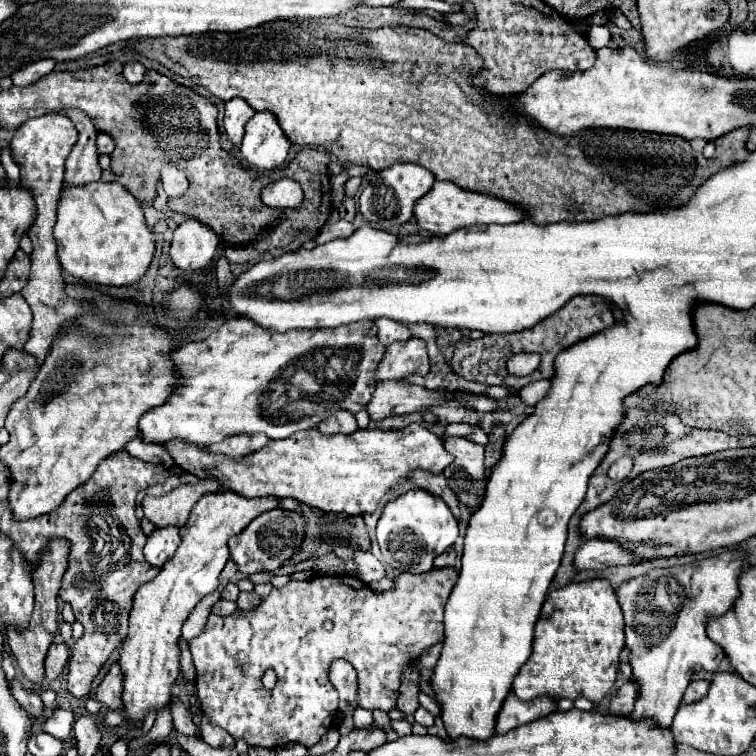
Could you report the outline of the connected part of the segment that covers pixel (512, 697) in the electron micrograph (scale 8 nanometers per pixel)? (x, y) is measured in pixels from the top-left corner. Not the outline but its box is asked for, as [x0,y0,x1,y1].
[497,693,557,735]

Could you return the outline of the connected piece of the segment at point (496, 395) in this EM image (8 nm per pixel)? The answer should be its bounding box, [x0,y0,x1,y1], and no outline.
[482,386,519,400]

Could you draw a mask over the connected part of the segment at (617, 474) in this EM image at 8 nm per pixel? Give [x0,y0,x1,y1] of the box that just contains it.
[609,457,633,481]

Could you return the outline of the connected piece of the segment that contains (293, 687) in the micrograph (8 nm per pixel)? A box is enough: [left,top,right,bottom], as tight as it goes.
[189,567,459,749]

